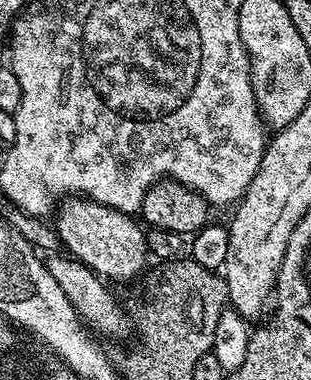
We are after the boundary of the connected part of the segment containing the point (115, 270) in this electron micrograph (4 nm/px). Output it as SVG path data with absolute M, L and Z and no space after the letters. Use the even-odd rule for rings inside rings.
M65 197L54 212L55 219L54 230L60 236L63 250L105 281L128 283L143 273L150 260L145 228L118 209L110 209L93 199Z

